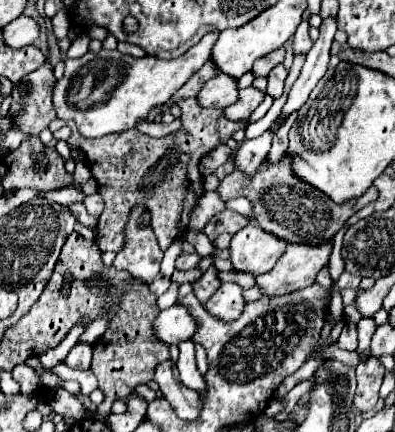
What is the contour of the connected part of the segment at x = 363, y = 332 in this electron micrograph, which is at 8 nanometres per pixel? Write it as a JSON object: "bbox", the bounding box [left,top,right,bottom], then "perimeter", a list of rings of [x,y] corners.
{"bbox":[357,317,375,361],"perimeter":[[[363,317],[361,321],[359,321],[359,325],[357,325],[357,331],[359,331],[359,349],[357,349],[357,353],[359,353],[359,359],[361,361],[365,361],[371,353],[369,353],[369,339],[373,337],[373,331],[375,331],[375,321],[371,319],[371,317]]]}

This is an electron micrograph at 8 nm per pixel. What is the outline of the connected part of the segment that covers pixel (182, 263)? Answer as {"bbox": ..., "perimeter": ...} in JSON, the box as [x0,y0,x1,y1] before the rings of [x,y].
{"bbox":[175,253,203,271],"perimeter":[[[181,253],[177,257],[177,261],[175,261],[175,269],[179,269],[179,271],[193,269],[193,267],[197,267],[199,259],[203,259],[203,255],[199,255],[199,253],[191,253],[191,255],[189,253]]]}

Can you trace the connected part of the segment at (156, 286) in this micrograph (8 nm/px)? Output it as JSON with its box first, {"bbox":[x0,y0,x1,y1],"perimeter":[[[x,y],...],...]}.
{"bbox":[113,205,171,297],"perimeter":[[[137,205],[131,211],[129,223],[125,229],[127,243],[125,243],[125,249],[117,253],[113,267],[129,271],[133,277],[141,279],[159,297],[169,289],[171,281],[163,279],[163,273],[159,269],[161,259],[163,259],[163,251],[155,239],[153,229],[139,227],[139,217],[143,211],[145,211],[143,205]]]}

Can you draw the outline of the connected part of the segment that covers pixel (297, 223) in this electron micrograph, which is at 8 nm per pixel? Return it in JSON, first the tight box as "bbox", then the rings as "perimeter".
{"bbox":[217,157,379,245],"perimeter":[[[283,157],[277,165],[267,165],[263,161],[253,179],[245,179],[241,173],[233,171],[219,183],[217,193],[223,201],[229,201],[239,195],[247,195],[253,201],[255,217],[263,231],[277,235],[277,239],[285,243],[303,243],[303,245],[319,245],[331,241],[351,215],[361,211],[365,205],[377,201],[379,197],[377,189],[371,187],[363,197],[337,205],[327,195],[315,191],[307,183],[301,183],[291,171],[291,161],[293,161],[291,157]]]}

